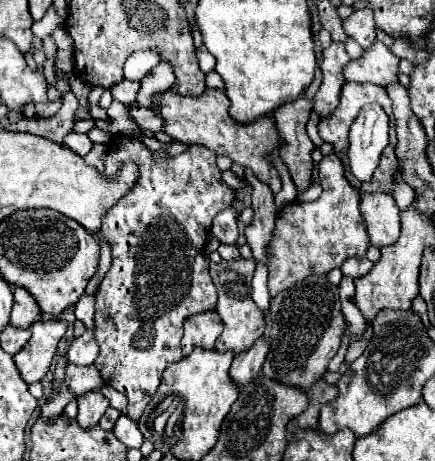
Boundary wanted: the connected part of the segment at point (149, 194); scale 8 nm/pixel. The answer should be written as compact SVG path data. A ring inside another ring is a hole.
M114 135L106 153L106 173L112 175L120 169L120 161L136 161L144 173L136 183L132 193L126 193L102 221L100 233L112 249L112 267L102 279L96 291L96 341L100 345L100 355L96 367L100 369L104 383L122 391L128 397L128 417L138 421L156 393L162 373L168 363L182 359L180 339L182 323L186 317L202 311L216 309L218 293L208 273L208 263L204 259L204 245L210 233L212 219L234 201L234 189L230 189L220 179L220 169L216 167L216 153L204 145L188 145L180 155L168 155L166 159L156 159L154 153L140 141L132 137Z

